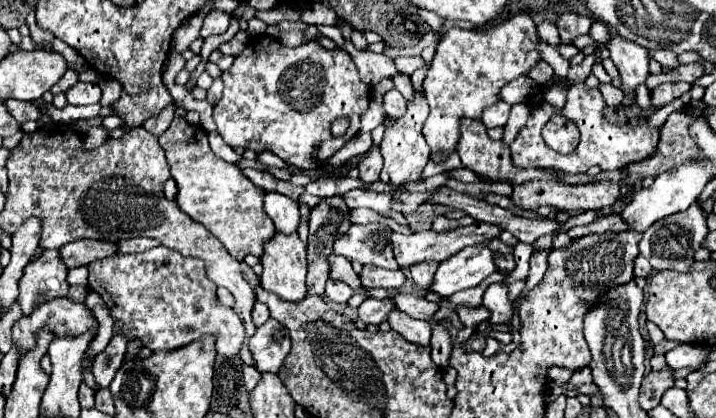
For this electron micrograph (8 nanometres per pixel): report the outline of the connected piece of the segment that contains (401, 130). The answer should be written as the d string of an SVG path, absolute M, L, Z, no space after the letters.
M416 93L416 99L414 99L414 103L408 105L406 115L402 119L398 119L392 127L386 129L382 145L380 145L380 153L384 157L384 167L382 167L382 173L380 173L380 181L382 183L400 187L400 185L406 185L410 181L424 181L422 169L426 167L426 163L430 159L428 157L428 149L430 147L428 147L428 143L424 139L424 133L422 133L426 117L428 117L426 97Z

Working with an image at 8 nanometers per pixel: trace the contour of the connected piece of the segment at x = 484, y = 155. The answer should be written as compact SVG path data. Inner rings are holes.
M462 119L460 121L460 139L456 145L456 153L462 159L462 165L472 169L474 173L492 179L492 181L506 181L506 183L524 183L530 179L552 179L546 177L546 169L516 169L510 161L510 149L502 141L492 141L486 133L486 127L478 119Z

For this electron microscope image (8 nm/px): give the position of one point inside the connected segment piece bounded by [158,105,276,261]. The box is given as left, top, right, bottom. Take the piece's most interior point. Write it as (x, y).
(218, 195)

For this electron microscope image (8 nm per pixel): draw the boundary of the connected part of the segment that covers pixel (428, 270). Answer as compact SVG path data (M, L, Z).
M422 261L422 263L416 263L410 267L410 273L412 273L412 279L416 281L416 285L420 285L422 289L428 289L428 285L432 283L432 277L438 269L438 261Z

